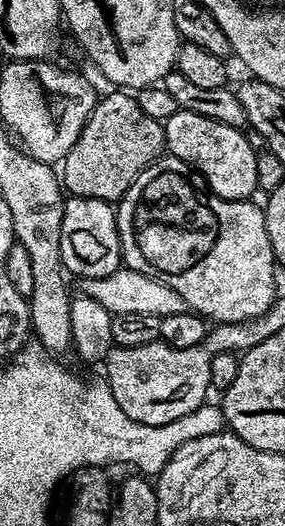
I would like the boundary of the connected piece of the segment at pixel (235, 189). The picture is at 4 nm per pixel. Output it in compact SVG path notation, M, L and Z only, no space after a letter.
M178 110L164 122L166 131L165 149L173 157L184 160L197 172L203 183L216 196L224 200L244 202L255 197L258 190L256 160L258 154L248 144L243 131L232 128L220 120L208 120L196 112Z

